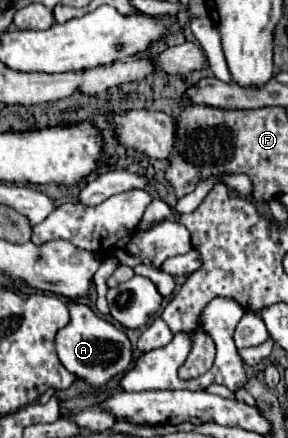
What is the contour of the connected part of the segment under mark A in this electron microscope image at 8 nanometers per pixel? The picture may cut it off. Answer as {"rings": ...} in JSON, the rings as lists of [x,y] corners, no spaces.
{"rings":[[[69,301],[69,313],[71,313],[71,323],[63,327],[55,339],[57,355],[63,367],[93,389],[101,389],[113,377],[127,373],[127,369],[133,365],[133,345],[129,337],[121,329],[105,321],[103,317],[95,315],[83,303]]]}

